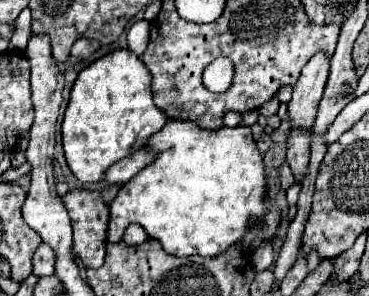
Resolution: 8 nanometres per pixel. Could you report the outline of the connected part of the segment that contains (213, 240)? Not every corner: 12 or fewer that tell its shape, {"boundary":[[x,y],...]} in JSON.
{"boundary":[[170,119],[112,201],[176,257],[274,241],[250,127]]}

